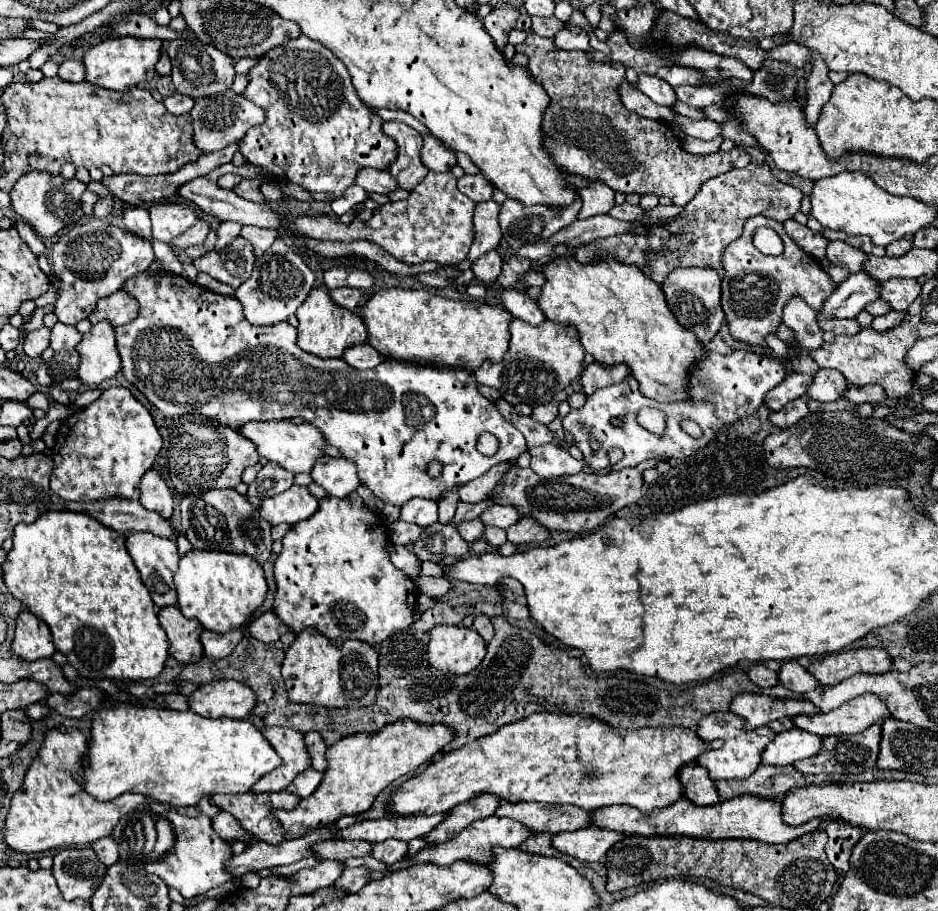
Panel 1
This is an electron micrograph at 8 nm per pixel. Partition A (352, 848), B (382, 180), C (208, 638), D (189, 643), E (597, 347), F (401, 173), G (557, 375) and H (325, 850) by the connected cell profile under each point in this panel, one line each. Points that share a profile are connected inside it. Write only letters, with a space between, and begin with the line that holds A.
A H
B
C
D
E
F
G

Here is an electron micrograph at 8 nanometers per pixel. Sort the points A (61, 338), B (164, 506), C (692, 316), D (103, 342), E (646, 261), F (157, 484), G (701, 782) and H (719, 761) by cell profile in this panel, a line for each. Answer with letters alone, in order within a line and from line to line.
A
B F
C
D
E
G
H

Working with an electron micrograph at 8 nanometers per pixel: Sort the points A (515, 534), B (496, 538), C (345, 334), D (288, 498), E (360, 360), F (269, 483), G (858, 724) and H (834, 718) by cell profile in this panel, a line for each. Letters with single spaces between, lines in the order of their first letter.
A
B
C
D
E
F
G H

